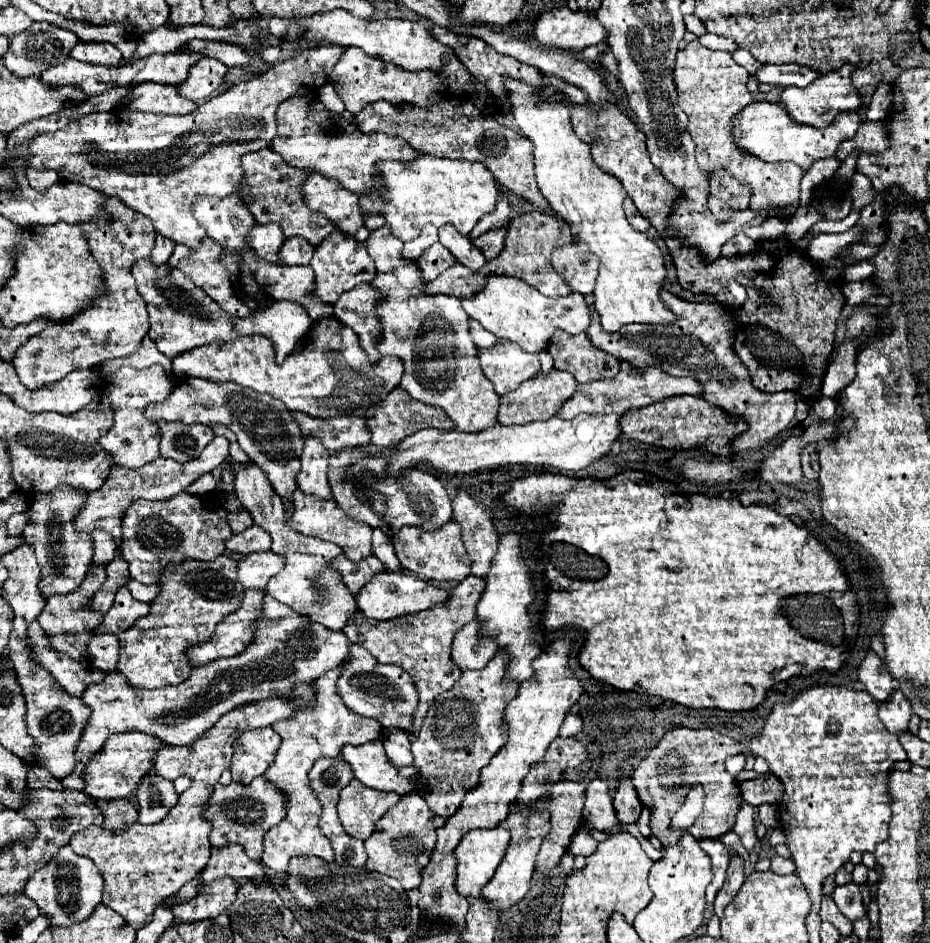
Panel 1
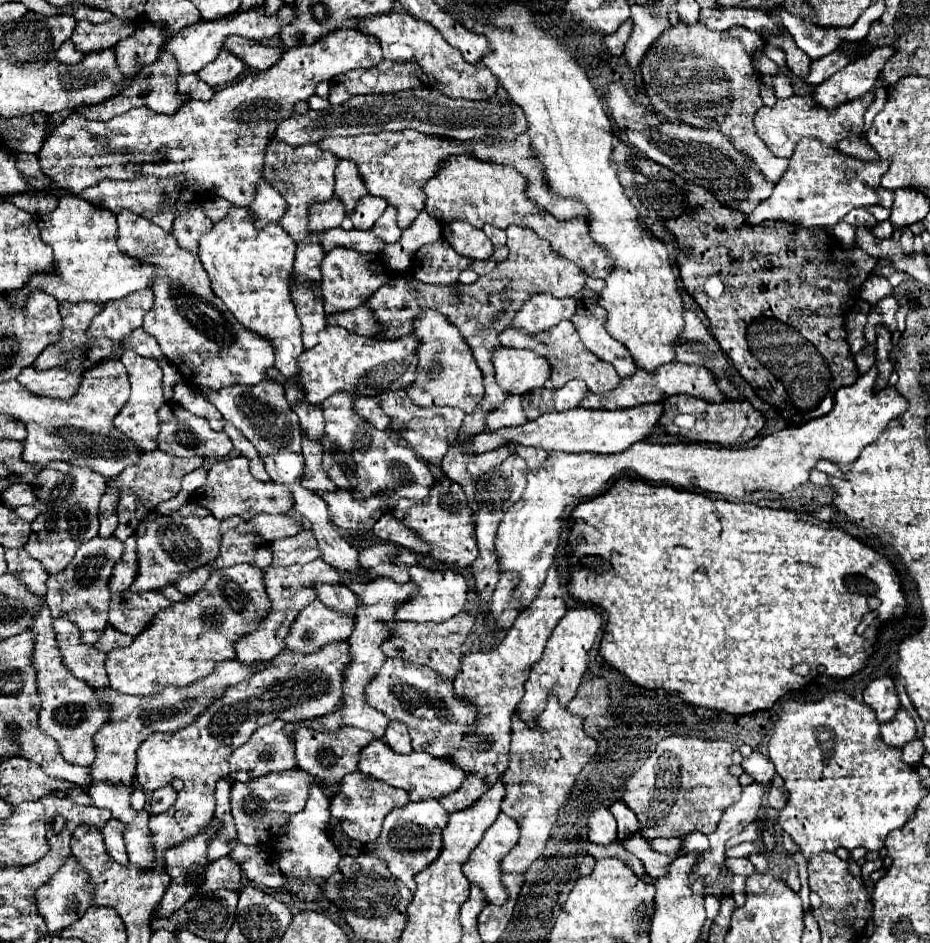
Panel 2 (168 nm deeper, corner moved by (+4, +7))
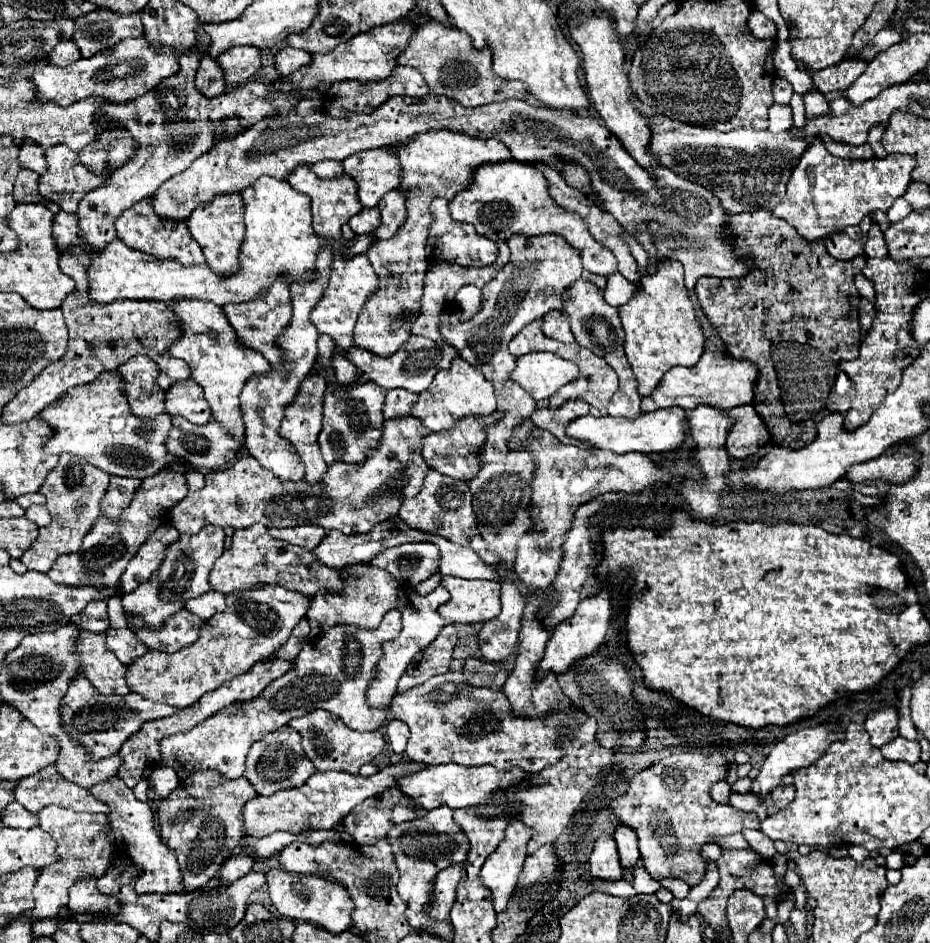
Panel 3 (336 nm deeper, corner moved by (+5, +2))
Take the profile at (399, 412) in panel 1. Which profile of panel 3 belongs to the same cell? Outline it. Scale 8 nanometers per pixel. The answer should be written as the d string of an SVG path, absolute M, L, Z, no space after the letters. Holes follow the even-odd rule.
M491 414L491 416L467 416L463 420L459 420L451 430L445 432L431 432L429 436L425 436L423 442L423 454L429 462L431 468L435 468L441 474L447 474L451 478L461 478L461 480L471 480L477 476L481 464L477 460L477 454L481 452L481 448L485 446L485 430L493 424L497 424L503 418L503 414Z

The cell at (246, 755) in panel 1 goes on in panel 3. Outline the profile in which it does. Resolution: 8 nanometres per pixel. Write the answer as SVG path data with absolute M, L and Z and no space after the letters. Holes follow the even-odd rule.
M275 730L271 734L265 734L265 738L261 738L259 742L255 742L249 750L247 756L247 770L245 770L245 778L253 784L253 788L257 790L257 794L261 796L271 796L279 790L291 790L295 786L303 786L309 776L313 776L317 770L313 766L313 762L305 756L303 746L301 746L301 736L297 734L297 730Z

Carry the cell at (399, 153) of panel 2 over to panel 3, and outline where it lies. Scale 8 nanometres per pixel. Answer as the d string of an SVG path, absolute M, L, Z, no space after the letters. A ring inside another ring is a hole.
M431 130L407 142L399 150L399 160L403 166L399 190L411 190L407 222L393 238L381 240L377 242L377 246L369 246L367 258L379 278L379 286L367 298L355 326L355 346L383 358L395 354L411 338L411 326L419 316L425 272L429 270L425 236L433 222L433 216L429 214L431 200L437 196L453 200L457 192L467 190L473 184L473 174L477 166L487 162L511 160L511 152L503 142L495 138L481 140L451 130Z

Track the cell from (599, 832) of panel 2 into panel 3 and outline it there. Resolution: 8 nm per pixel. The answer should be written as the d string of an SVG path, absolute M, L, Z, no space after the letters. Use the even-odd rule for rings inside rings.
M601 836L595 842L591 854L591 874L595 880L603 880L603 882L617 882L625 878L623 868L619 864L615 840L611 836Z

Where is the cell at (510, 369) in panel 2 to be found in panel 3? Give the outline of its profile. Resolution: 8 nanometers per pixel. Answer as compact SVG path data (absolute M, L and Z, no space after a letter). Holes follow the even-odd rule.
M549 352L525 354L517 358L517 368L513 370L513 380L523 386L535 400L551 398L561 386L575 382L579 378L579 368Z

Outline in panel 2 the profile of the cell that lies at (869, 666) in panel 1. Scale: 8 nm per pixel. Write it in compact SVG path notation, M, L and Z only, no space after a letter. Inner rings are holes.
M878 677L870 681L862 695L864 695L864 703L876 711L876 717L880 723L890 721L896 709L900 707L900 701L890 677Z

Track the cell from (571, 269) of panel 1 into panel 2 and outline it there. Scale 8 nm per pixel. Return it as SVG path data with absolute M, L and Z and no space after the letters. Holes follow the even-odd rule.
M450 155L442 161L436 175L428 179L428 183L422 189L422 193L426 195L424 209L440 223L460 219L468 221L478 229L482 229L486 223L500 229L506 229L508 225L526 225L534 229L542 239L550 241L554 251L558 251L558 257L574 261L588 277L606 279L606 273L610 273L610 265L606 265L602 249L598 249L598 245L590 241L590 235L586 233L586 219L574 217L570 221L558 221L550 217L544 209L540 209L526 197L524 185L526 181L516 169L498 163L478 161L468 155Z

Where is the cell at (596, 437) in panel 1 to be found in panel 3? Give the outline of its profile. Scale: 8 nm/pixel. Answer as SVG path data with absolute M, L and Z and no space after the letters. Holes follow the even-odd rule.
M661 408L655 412L641 414L639 418L613 418L613 416L581 416L573 420L567 426L567 434L591 442L595 448L607 448L619 454L625 452L641 452L641 454L663 454L663 452L673 452L679 450L685 442L685 426L687 426L687 416L683 408Z

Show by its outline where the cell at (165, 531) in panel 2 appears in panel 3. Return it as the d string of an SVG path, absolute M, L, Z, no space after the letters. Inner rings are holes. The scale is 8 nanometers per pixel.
M205 526L199 530L199 534L181 536L179 542L169 546L167 558L157 570L157 574L153 574L149 582L123 596L125 618L131 620L133 616L141 616L145 620L145 626L149 626L151 630L159 630L169 616L185 608L187 600L199 598L201 594L209 592L209 574L213 570L215 560L223 554L223 540L225 532L219 526Z

